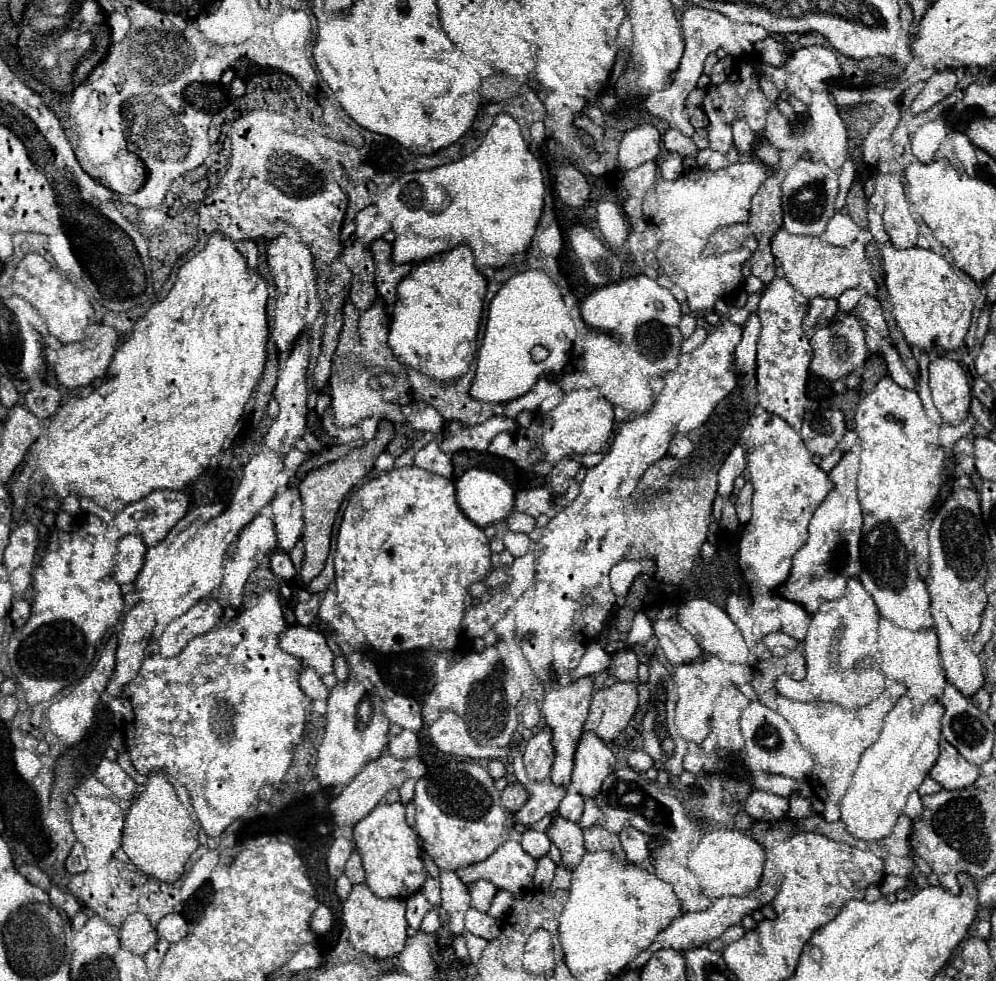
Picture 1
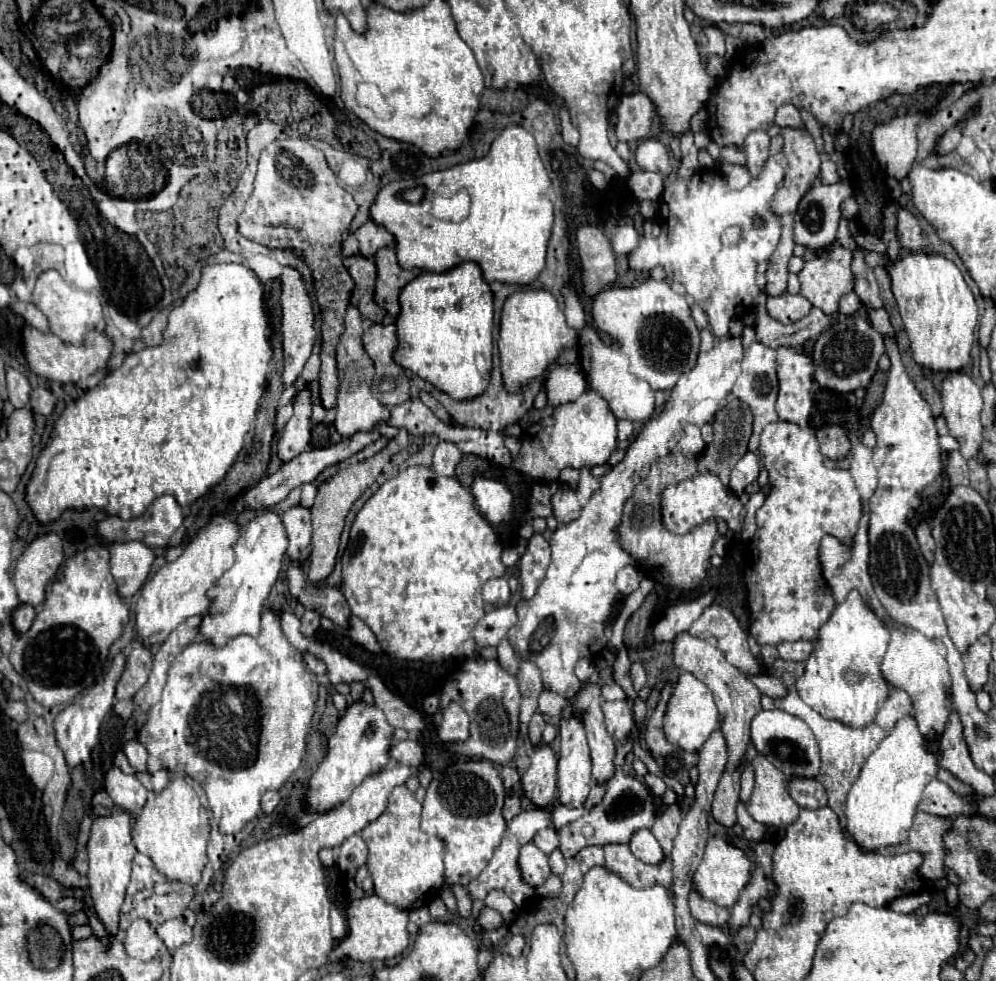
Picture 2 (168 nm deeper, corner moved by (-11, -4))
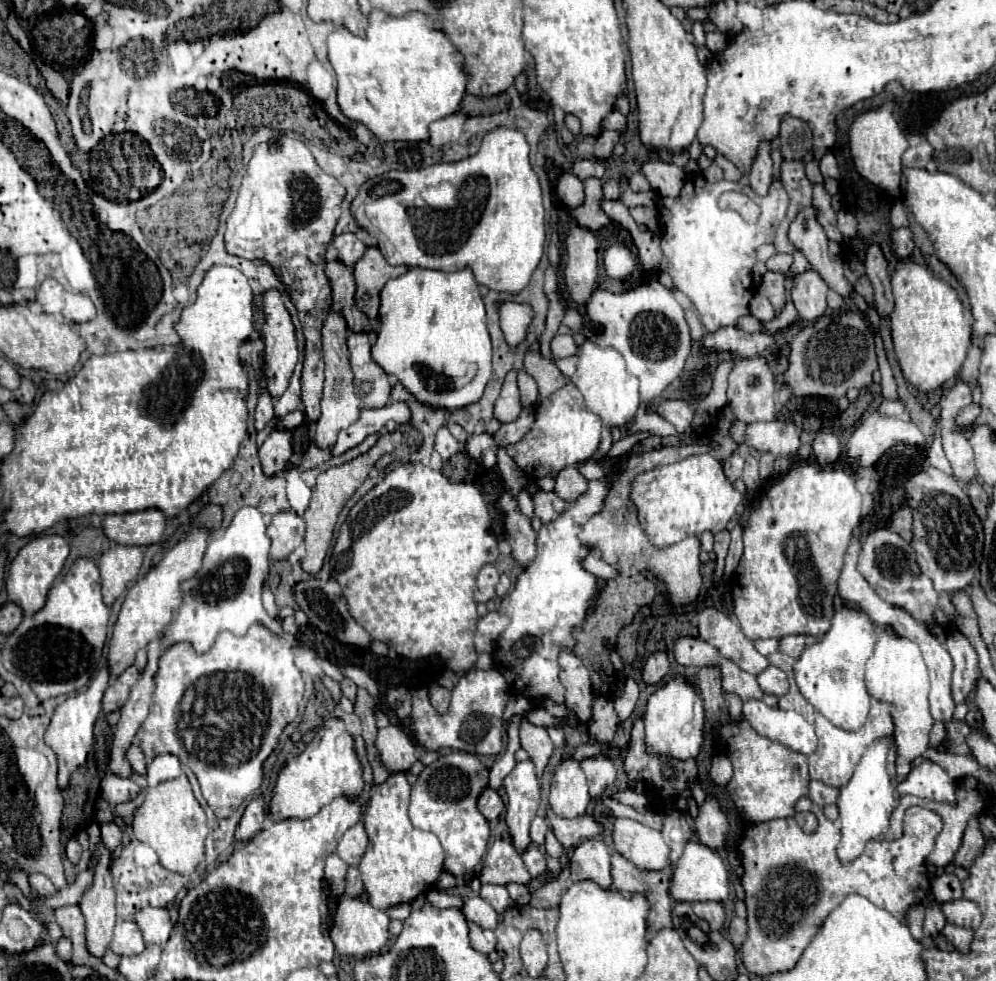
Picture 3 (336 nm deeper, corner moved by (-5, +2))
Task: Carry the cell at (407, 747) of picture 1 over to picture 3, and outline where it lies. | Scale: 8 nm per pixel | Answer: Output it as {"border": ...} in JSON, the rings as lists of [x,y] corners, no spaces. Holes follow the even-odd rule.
{"border":[[[394,725],[378,729],[376,747],[380,759],[388,771],[408,771],[412,763],[416,763],[416,749],[410,739]]]}

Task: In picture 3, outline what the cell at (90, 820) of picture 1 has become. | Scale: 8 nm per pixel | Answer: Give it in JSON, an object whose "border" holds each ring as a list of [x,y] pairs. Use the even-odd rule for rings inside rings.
{"border":[[[104,843],[96,845],[96,849],[88,861],[88,869],[94,873],[94,881],[86,889],[86,893],[82,895],[82,901],[80,901],[80,909],[86,917],[86,945],[88,945],[88,951],[96,957],[104,955],[106,947],[112,941],[112,931],[116,925],[116,889],[114,889],[114,881],[112,881],[114,855],[116,855],[116,851],[110,851]]]}

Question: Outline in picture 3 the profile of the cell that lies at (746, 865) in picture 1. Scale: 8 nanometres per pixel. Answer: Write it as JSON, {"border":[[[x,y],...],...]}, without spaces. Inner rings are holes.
{"border":[[[690,841],[686,845],[686,851],[682,853],[682,859],[678,859],[676,869],[672,873],[672,883],[670,883],[670,895],[678,901],[726,901],[730,895],[730,873],[724,863],[724,857],[702,845],[700,841]]]}

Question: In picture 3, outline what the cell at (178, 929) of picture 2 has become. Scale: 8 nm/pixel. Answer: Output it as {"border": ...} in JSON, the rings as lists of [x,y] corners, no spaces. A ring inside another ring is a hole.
{"border":[[[160,907],[142,909],[136,915],[136,923],[142,929],[146,943],[154,943],[154,945],[164,945],[170,939],[174,927],[168,909],[160,909]]]}

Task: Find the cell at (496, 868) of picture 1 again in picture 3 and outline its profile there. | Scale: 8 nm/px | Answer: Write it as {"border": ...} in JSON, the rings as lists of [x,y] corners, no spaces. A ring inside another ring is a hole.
{"border":[[[534,843],[526,847],[526,851],[522,853],[522,861],[532,877],[540,877],[542,873],[546,873],[546,857]]]}

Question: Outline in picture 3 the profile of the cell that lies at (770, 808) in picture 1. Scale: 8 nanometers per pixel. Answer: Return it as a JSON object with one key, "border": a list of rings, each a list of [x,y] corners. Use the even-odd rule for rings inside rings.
{"border":[[[746,721],[738,725],[726,723],[722,739],[718,739],[722,751],[732,759],[734,777],[726,785],[734,799],[734,805],[746,825],[764,823],[778,817],[790,817],[794,813],[794,803],[806,797],[808,789],[808,761],[806,755],[786,751],[780,743],[762,739]]]}

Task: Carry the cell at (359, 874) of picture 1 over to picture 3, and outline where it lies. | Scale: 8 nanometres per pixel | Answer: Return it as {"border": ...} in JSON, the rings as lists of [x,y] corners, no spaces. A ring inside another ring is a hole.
{"border":[[[350,867],[346,873],[346,893],[348,895],[360,895],[364,891],[364,883],[360,877],[358,867]]]}

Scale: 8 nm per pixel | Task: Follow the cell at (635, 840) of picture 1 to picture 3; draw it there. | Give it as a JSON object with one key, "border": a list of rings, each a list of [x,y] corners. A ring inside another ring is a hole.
{"border":[[[616,819],[614,823],[614,847],[620,855],[626,855],[626,859],[630,859],[636,867],[646,867],[648,871],[658,871],[658,869],[666,869],[668,863],[668,847],[660,835],[660,831],[650,829],[638,821],[632,819]]]}

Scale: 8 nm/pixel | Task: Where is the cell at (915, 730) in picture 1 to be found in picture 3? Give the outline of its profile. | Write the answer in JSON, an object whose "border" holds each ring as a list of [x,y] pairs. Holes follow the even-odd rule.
{"border":[[[880,737],[876,739],[868,751],[858,761],[854,775],[850,777],[848,785],[840,789],[838,797],[838,811],[840,811],[840,829],[842,839],[838,843],[838,859],[842,863],[854,861],[858,855],[862,855],[864,845],[870,839],[876,839],[884,835],[890,829],[890,817],[892,811],[900,805],[900,793],[892,785],[892,779],[886,771],[886,755],[894,747],[892,737]]]}

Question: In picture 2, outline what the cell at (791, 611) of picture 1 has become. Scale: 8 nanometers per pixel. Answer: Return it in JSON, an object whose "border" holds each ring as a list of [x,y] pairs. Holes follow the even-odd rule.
{"border":[[[778,421],[766,425],[758,451],[770,473],[772,491],[756,513],[758,529],[752,539],[758,549],[756,585],[760,615],[750,617],[750,635],[758,645],[798,639],[816,641],[820,625],[828,621],[836,607],[818,559],[820,541],[824,535],[832,535],[844,541],[844,545],[852,545],[862,517],[862,499],[850,471],[826,467],[816,437],[794,423]]]}

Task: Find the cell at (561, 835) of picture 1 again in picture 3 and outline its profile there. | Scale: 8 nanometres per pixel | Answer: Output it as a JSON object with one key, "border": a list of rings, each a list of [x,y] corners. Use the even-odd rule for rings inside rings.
{"border":[[[586,839],[582,841],[572,857],[570,857],[570,867],[572,867],[572,881],[578,879],[594,879],[600,887],[610,887],[610,851],[608,847],[598,841],[598,839]]]}

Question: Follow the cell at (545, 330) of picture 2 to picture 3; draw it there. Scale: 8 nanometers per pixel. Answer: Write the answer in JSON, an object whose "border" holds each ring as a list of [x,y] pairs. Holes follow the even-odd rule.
{"border":[[[504,301],[500,305],[500,329],[504,333],[504,341],[508,347],[516,347],[522,343],[528,335],[528,327],[534,319],[534,309],[530,303],[516,303],[516,301]]]}

